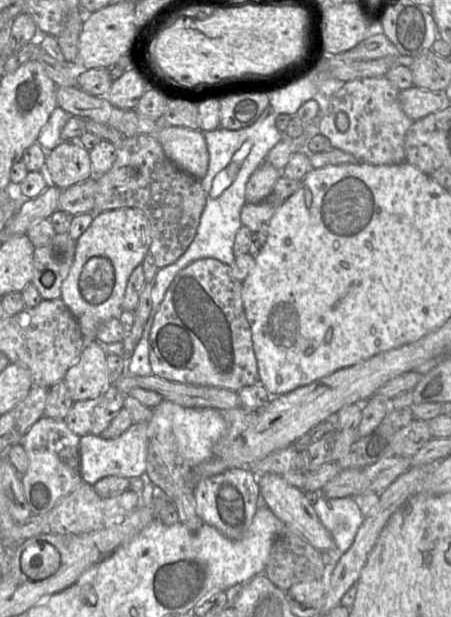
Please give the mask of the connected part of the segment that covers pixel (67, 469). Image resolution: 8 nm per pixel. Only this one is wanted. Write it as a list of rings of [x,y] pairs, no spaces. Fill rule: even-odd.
[[[42,416],[21,439],[29,465],[21,475],[24,495],[32,515],[47,515],[66,496],[84,483],[80,472],[80,437],[69,429],[65,420]]]

